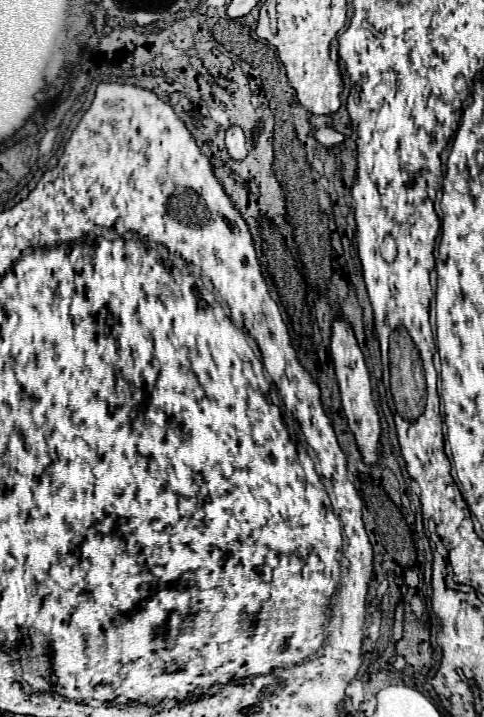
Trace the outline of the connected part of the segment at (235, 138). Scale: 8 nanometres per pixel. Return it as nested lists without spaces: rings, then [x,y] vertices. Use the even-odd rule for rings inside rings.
[[[231,125],[231,127],[227,129],[225,145],[227,145],[229,155],[231,155],[235,161],[243,161],[243,159],[247,157],[247,145],[245,145],[245,135],[243,135],[243,129],[241,129],[241,127]]]

